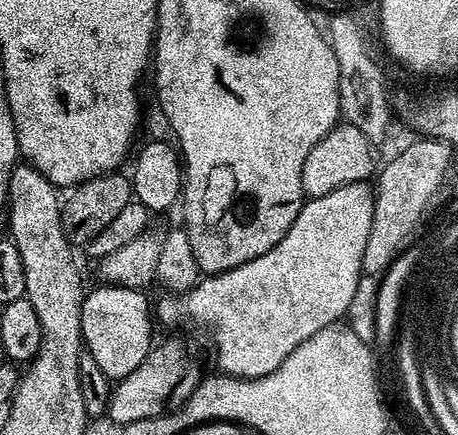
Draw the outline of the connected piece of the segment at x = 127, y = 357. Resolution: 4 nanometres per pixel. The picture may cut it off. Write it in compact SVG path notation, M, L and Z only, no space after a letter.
M120 285L100 286L86 294L81 306L81 342L84 350L95 359L106 377L110 381L116 381L127 377L127 373L135 373L135 369L139 369L139 365L143 365L143 361L148 357L155 343L153 319L149 316L149 299L144 290Z

